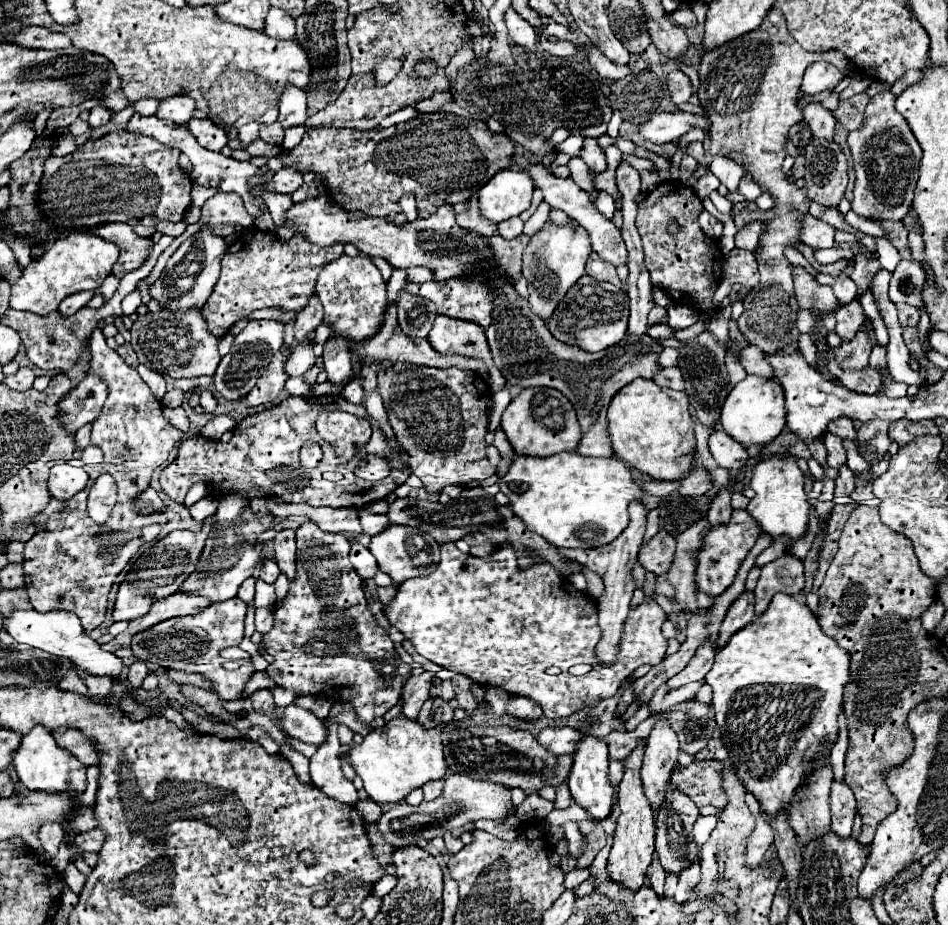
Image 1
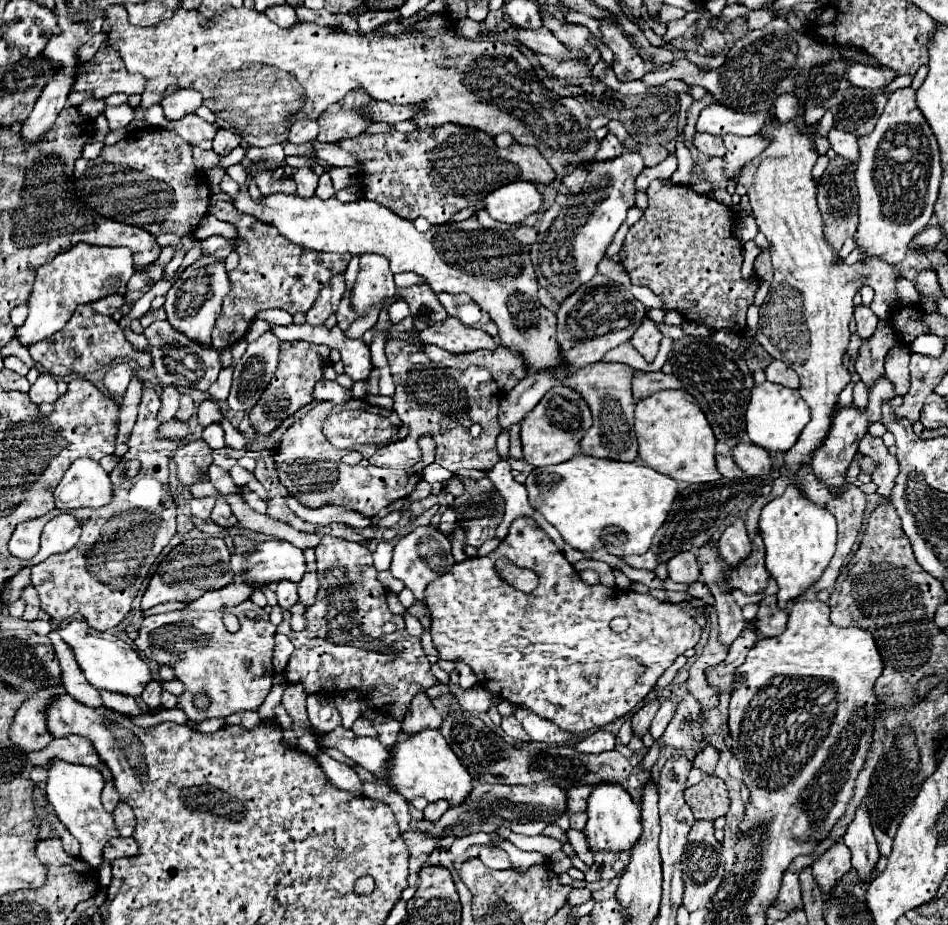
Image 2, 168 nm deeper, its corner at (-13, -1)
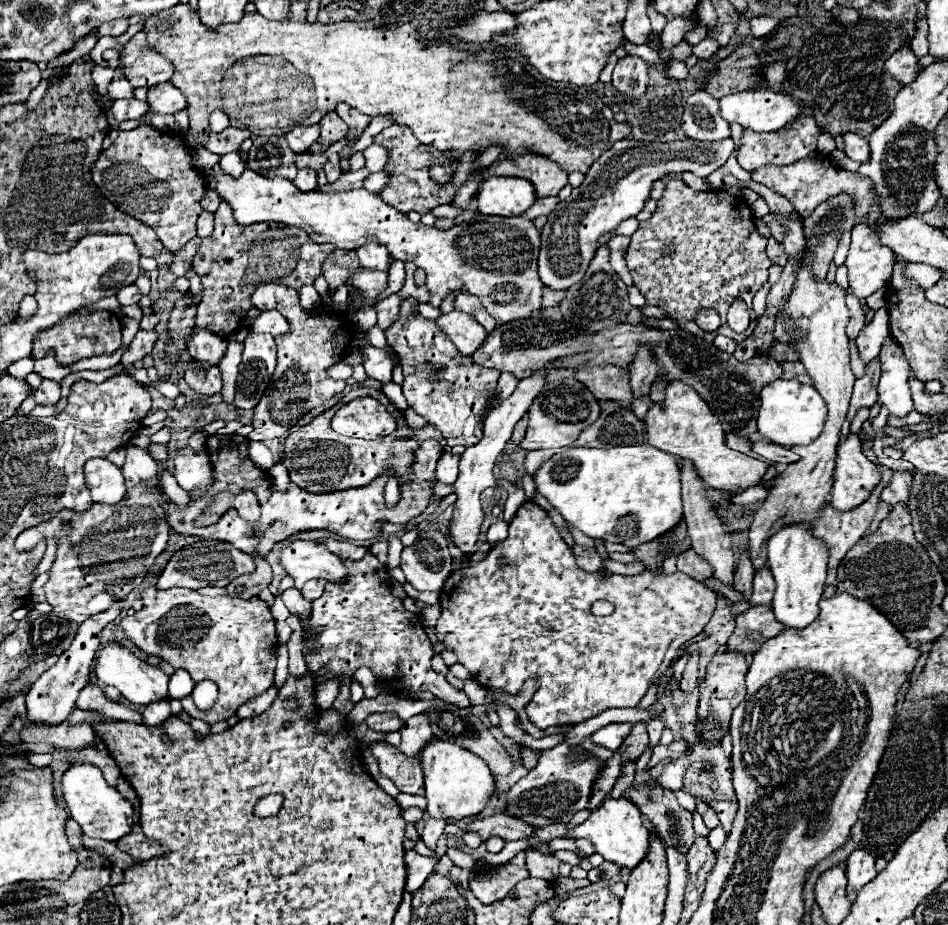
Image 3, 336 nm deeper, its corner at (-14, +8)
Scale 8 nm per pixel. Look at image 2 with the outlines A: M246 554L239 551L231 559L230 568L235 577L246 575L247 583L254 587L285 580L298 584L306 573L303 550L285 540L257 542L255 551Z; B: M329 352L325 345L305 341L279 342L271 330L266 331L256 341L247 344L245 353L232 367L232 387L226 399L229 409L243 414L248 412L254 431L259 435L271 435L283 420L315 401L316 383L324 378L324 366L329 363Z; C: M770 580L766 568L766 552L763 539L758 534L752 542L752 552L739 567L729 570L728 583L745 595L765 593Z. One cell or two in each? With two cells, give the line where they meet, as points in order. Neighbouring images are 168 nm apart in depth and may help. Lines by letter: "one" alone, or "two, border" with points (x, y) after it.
A: one
B: two, border (280, 342), (278, 345), (276, 368), (257, 402), (250, 409), (250, 412)
C: one

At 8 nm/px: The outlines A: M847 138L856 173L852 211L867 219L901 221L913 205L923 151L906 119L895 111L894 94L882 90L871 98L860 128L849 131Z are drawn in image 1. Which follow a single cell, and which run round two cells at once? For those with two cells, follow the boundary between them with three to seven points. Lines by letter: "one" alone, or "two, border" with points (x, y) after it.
A: one

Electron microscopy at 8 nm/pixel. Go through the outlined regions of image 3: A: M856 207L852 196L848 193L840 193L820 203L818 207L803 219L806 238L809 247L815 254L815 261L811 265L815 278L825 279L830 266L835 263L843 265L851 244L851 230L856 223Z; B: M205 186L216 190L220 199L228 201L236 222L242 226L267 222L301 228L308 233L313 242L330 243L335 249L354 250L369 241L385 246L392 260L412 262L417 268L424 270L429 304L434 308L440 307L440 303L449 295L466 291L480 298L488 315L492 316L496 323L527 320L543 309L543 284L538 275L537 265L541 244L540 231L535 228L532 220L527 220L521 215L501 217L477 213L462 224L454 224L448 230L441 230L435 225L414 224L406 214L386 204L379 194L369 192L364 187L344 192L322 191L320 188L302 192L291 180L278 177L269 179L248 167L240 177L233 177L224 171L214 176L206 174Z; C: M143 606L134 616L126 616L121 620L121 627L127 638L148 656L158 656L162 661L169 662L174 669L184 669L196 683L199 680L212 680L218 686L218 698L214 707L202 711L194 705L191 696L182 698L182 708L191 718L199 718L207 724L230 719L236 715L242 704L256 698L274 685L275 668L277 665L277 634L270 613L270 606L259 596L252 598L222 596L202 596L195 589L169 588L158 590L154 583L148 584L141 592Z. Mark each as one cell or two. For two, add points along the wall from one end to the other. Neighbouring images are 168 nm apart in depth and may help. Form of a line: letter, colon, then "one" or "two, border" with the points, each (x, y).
A: two, border (850, 233), (846, 231), (839, 238), (832, 256), (833, 262)
B: one
C: one

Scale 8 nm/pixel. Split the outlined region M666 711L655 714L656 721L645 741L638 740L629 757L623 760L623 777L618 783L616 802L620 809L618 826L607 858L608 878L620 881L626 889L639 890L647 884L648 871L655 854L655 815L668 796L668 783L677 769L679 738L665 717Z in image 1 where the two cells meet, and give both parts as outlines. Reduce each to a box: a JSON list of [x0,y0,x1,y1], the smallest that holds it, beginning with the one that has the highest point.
[[641,711,679,815],[607,741,655,890]]

